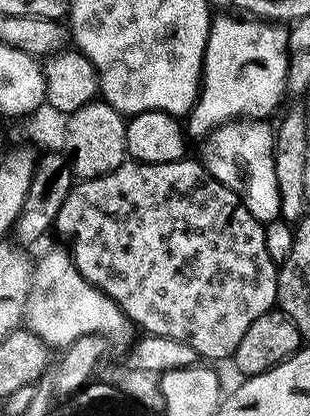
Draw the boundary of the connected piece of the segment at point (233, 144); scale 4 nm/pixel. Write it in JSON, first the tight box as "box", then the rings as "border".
{"box":[212,119,282,223],"border":[[[239,119],[221,125],[212,133],[215,159],[220,164],[227,165],[228,168],[235,169],[236,172],[246,176],[242,181],[243,190],[241,189],[246,206],[250,208],[252,216],[263,223],[279,220],[282,212],[282,200],[278,194],[278,180],[274,166],[276,133],[266,124],[267,122],[262,119]]]}

